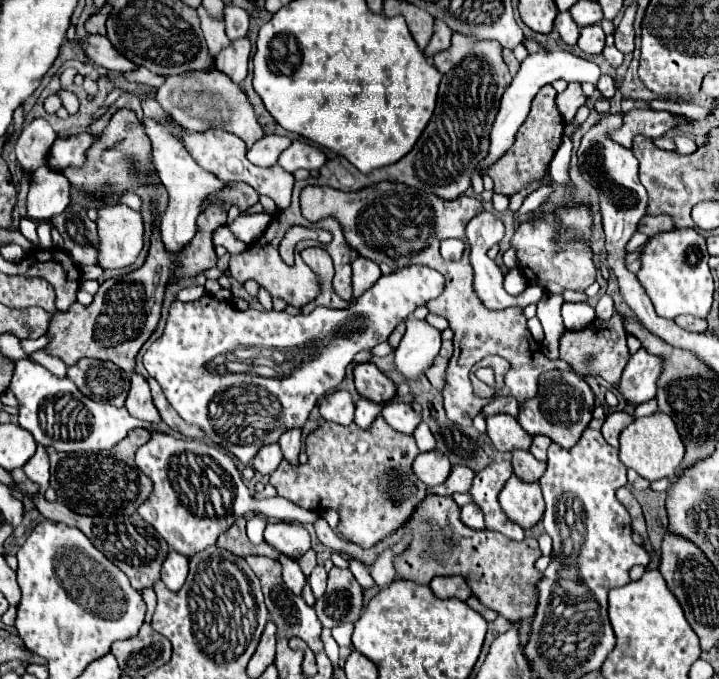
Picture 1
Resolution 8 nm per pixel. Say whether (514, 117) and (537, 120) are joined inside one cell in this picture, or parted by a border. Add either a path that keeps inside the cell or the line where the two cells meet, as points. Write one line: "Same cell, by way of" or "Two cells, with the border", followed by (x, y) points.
Two cells, with the border (491, 167), (514, 144), (515, 136), (520, 127), (526, 122), (532, 101), (538, 94), (538, 91), (542, 87), (552, 84)

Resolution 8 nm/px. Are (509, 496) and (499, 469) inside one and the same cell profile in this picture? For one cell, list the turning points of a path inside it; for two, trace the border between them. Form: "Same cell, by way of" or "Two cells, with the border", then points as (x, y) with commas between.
Two cells, with the border (514, 474), (508, 479), (502, 491), (500, 491), (499, 502), (504, 513), (525, 530)

